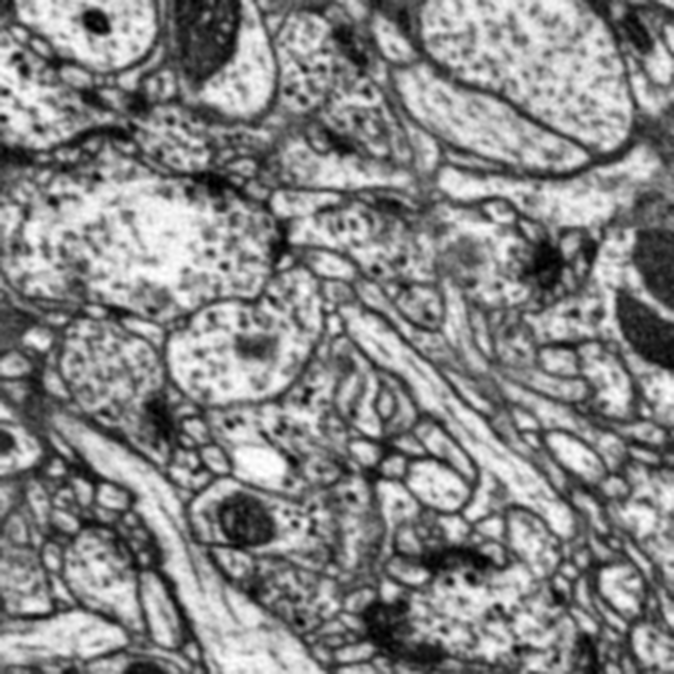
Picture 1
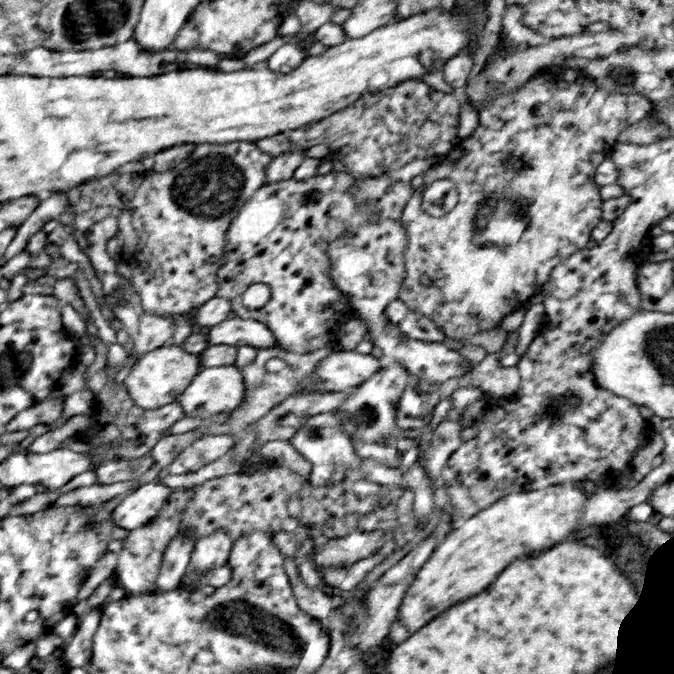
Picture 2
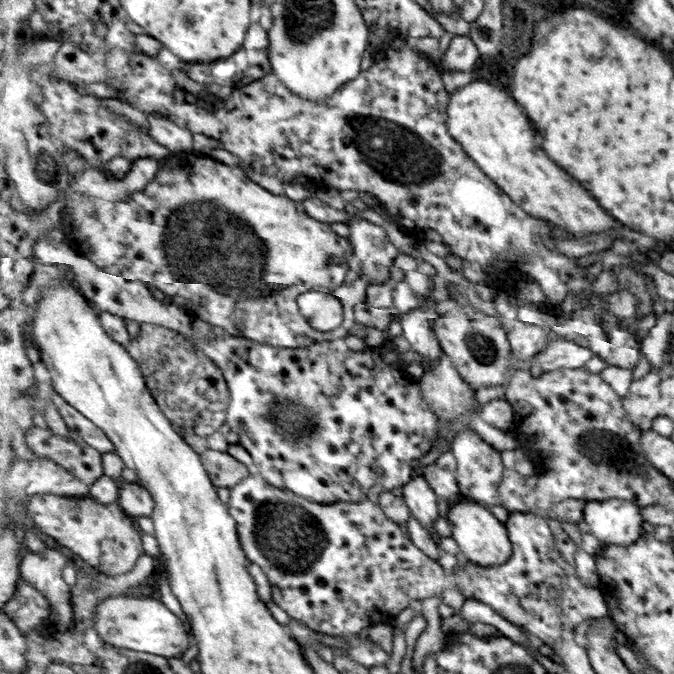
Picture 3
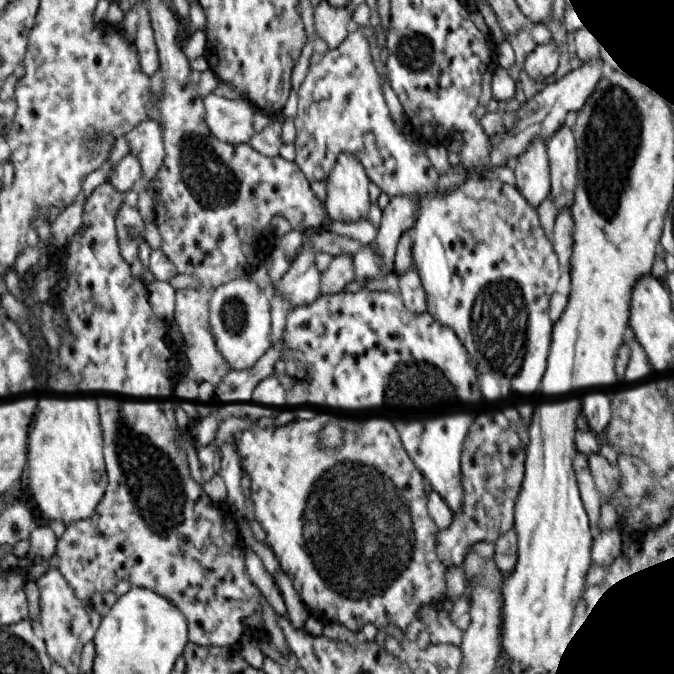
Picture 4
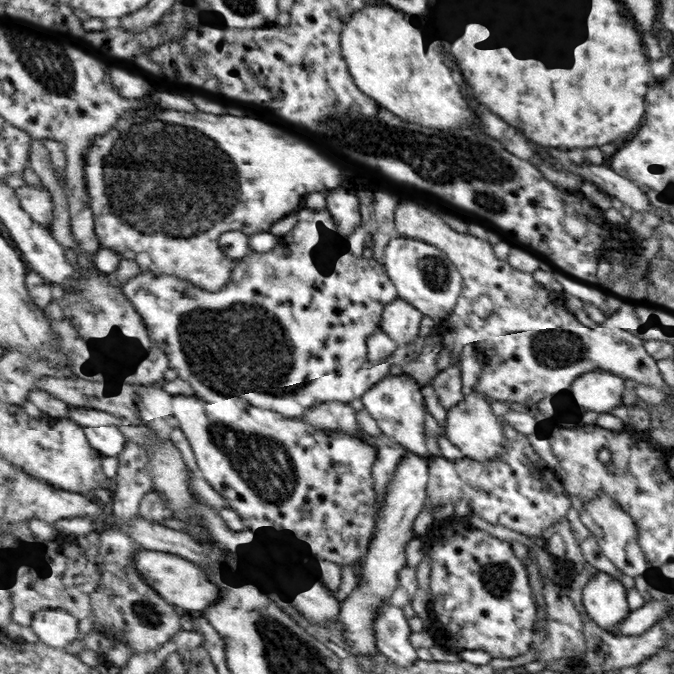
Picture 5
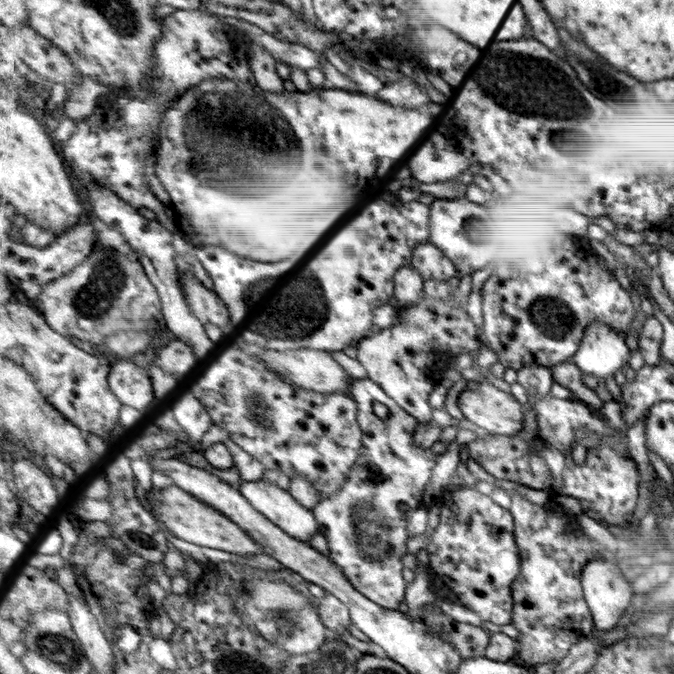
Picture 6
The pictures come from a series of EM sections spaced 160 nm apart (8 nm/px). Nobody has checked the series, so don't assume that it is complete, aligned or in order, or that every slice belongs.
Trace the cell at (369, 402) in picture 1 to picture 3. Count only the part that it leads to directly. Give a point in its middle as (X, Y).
(424, 504)

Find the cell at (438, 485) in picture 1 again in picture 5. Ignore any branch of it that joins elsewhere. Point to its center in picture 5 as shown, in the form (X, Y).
(479, 433)

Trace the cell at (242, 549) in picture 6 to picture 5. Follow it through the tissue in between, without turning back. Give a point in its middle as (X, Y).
(179, 581)

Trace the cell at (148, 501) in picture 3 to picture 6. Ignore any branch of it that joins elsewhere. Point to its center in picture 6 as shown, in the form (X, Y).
(133, 384)

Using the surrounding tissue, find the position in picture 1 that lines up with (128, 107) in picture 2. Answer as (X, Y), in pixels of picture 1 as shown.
(210, 619)

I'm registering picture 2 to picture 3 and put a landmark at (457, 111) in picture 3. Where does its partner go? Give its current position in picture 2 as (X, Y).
(577, 487)

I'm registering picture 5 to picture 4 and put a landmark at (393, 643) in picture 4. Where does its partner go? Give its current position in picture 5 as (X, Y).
(65, 133)

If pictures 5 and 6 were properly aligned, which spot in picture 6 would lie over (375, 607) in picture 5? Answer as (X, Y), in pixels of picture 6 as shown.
(368, 558)

